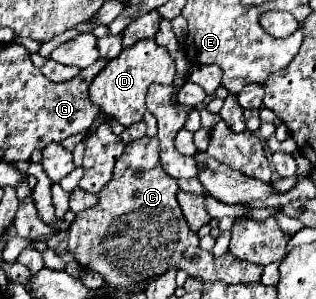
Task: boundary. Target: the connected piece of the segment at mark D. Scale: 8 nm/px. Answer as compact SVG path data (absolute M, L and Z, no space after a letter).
M153 39L137 41L131 47L125 47L117 59L111 59L105 69L93 79L89 87L91 103L101 109L103 115L113 117L117 123L129 127L143 119L145 113L145 95L151 83L171 85L175 77L175 63L169 57L165 47L159 47Z

